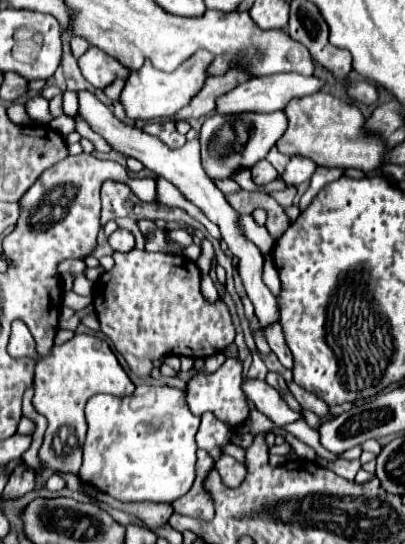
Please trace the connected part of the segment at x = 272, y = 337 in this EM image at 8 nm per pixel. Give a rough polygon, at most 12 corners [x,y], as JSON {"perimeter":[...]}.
{"perimeter":[[282,326],[264,330],[270,350],[284,368],[292,368],[292,352],[288,350]]}

